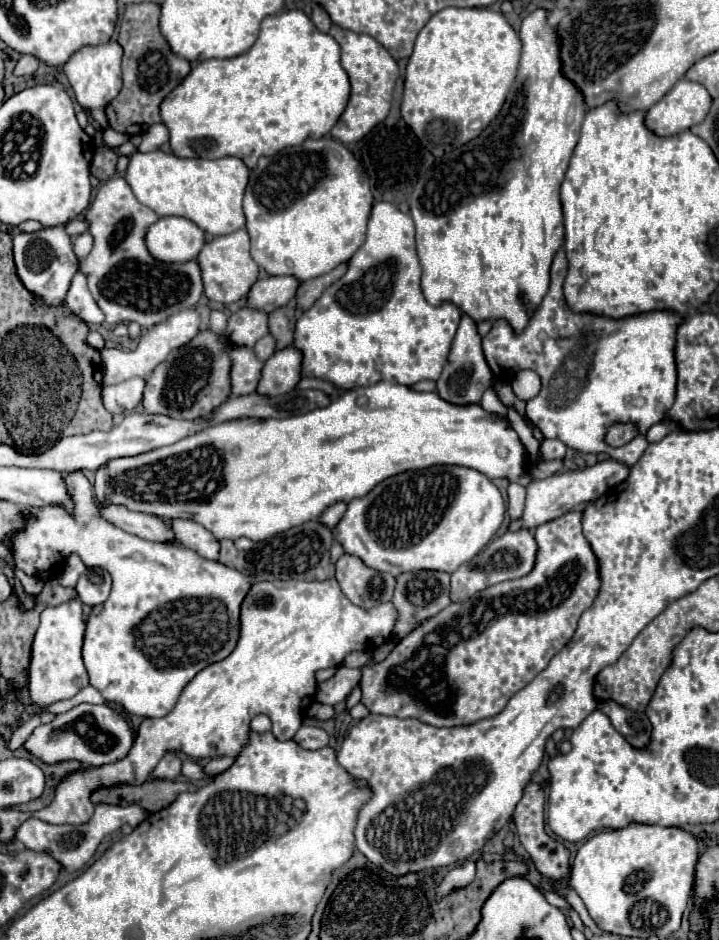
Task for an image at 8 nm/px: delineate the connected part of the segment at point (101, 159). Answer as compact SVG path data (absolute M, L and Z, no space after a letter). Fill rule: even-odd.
M112 150L96 152L92 158L92 164L90 164L90 172L98 180L108 180L112 174L116 174L116 162L118 162L116 152L112 152Z

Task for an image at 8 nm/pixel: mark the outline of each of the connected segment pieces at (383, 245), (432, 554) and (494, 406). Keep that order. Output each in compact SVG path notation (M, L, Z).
M376 202L368 220L368 236L360 250L350 258L346 274L336 280L316 304L302 312L294 328L294 348L302 352L302 376L322 378L338 388L352 390L378 382L410 386L420 380L438 380L448 360L462 312L446 302L432 306L420 290L420 262L414 244L414 222L390 202Z
M430 466L430 468L424 468L424 470L408 470L408 472L396 474L392 478L386 478L376 488L372 488L366 496L350 500L346 514L336 524L334 540L342 544L346 554L358 556L368 568L374 568L378 572L390 572L392 576L400 576L402 572L414 572L414 570L440 570L440 572L450 572L452 574L452 572L456 572L456 568L460 564L472 560L472 556L476 556L492 540L492 536L496 534L496 530L500 528L500 524L504 520L504 512L506 512L506 504L504 504L504 498L500 494L500 490L482 472L472 470L472 468L464 468L464 466Z
M488 388L488 392L484 392L480 406L482 406L486 412L490 412L490 414L498 414L498 416L502 416L502 418L508 416L508 408L496 398L496 394L494 394L492 388Z

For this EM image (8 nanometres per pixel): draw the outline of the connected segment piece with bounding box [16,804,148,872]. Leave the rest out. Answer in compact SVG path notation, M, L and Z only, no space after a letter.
M98 804L96 806L96 812L94 812L90 822L86 824L78 824L78 826L70 826L70 824L62 824L62 826L52 826L52 824L46 824L42 820L36 820L36 818L30 818L26 820L18 832L16 832L16 840L20 840L28 850L34 850L34 852L48 852L60 866L62 870L66 872L76 872L80 870L96 852L98 844L110 836L112 832L116 832L120 826L124 824L130 824L130 826L138 826L144 818L148 816L148 812L144 808L140 808L138 804L132 804L132 806L126 806L126 808L120 808L120 806L110 806L110 804Z

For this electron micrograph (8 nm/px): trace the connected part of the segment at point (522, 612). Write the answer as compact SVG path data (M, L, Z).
M566 512L564 516L550 520L546 524L542 524L540 528L536 528L536 542L538 542L538 558L536 558L536 568L520 578L520 580L508 580L508 582L500 582L494 586L488 586L484 590L480 590L476 596L464 600L464 602L452 602L448 608L444 608L442 612L438 612L436 616L424 620L424 624L420 624L418 628L414 628L404 640L400 640L396 644L396 648L390 652L390 656L380 662L380 664L366 664L362 668L362 680L360 680L360 688L362 688L362 704L372 712L372 714L384 714L384 716L396 716L396 718L416 718L420 722L432 724L432 726L460 726L460 724L472 724L478 722L482 718L492 718L496 716L506 704L508 700L522 690L526 684L530 684L552 660L554 654L558 654L574 636L576 624L580 614L592 606L592 602L596 600L598 592L600 592L600 566L598 566L598 558L592 552L592 546L588 544L588 540L582 534L582 512Z

